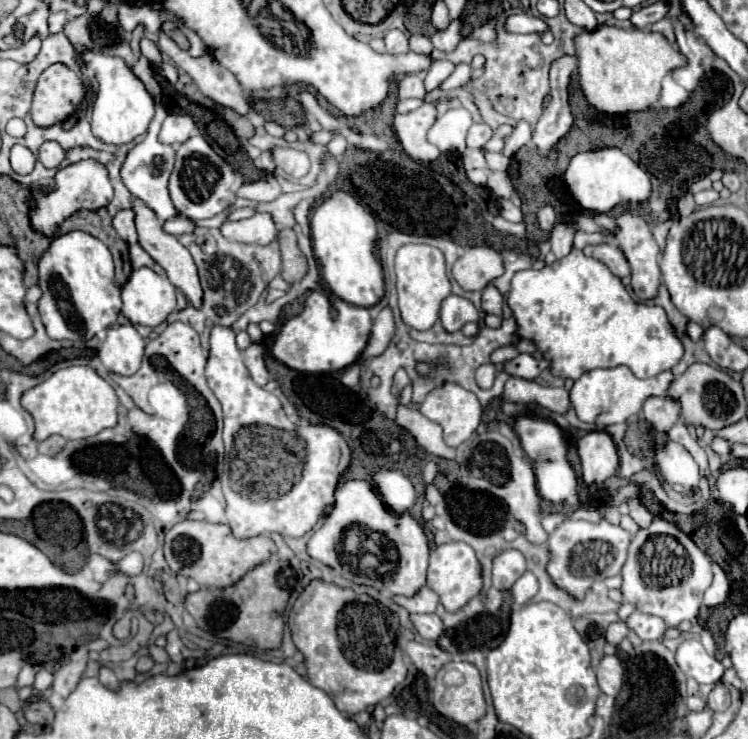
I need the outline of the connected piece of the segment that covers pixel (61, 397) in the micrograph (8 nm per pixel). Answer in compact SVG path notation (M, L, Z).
M70 366L56 370L50 378L22 394L22 406L34 418L36 430L32 438L36 442L42 442L52 434L60 434L66 440L82 440L98 434L104 428L112 428L118 422L118 396L114 388L90 366Z

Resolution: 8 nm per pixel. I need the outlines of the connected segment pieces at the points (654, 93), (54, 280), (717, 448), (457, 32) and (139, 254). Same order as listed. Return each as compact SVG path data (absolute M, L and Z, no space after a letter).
M600 26L576 38L578 74L586 100L608 114L626 114L656 106L662 80L676 68L688 64L688 58L674 48L660 32L626 30L618 26Z
M80 230L56 236L42 254L38 268L42 288L38 310L50 338L90 340L116 324L122 310L120 290L114 284L112 254L98 238Z
M714 438L714 442L712 442L712 450L718 454L718 456L722 456L722 458L730 458L730 454L732 454L732 448L730 448L730 442L728 440L724 440L724 438Z
M460 18L452 20L446 30L438 30L430 40L432 40L434 48L438 48L442 52L452 52L464 40L464 36L462 36L462 20Z
M138 244L130 246L130 260L132 260L132 268L134 268L134 270L138 270L138 268L142 268L142 266L148 266L148 268L154 266L154 260L152 260Z

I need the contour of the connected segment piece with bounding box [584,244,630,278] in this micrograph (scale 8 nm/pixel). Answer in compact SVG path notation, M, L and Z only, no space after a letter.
M596 244L596 246L586 246L584 248L584 254L606 264L610 268L610 272L618 278L624 278L630 274L630 268L628 268L628 262L624 258L624 254L618 250L618 246L614 244Z

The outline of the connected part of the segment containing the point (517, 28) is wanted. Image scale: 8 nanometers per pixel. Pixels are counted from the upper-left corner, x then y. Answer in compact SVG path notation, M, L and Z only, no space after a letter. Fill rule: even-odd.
M520 12L520 14L506 16L504 30L506 32L518 32L518 34L530 34L530 32L546 32L548 26L546 26L544 20Z

